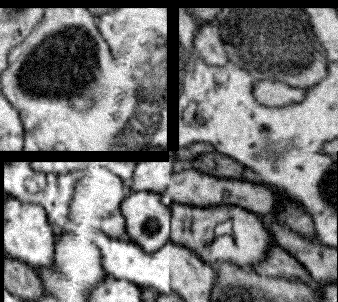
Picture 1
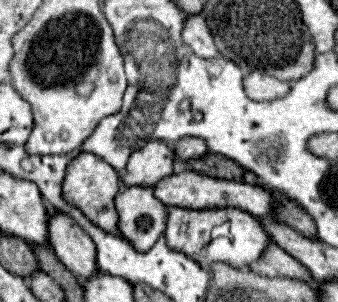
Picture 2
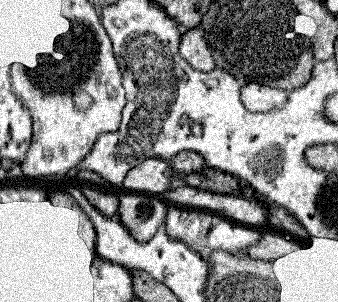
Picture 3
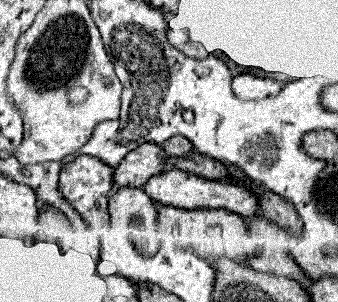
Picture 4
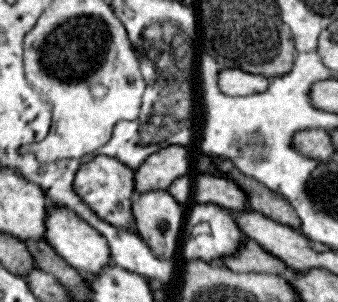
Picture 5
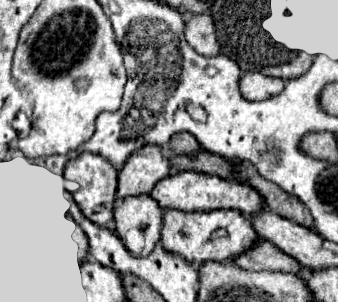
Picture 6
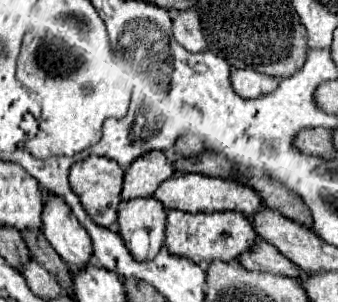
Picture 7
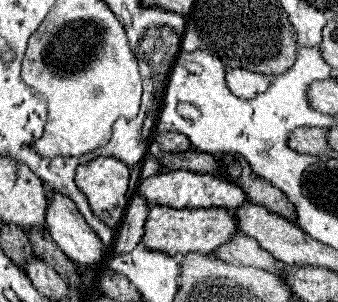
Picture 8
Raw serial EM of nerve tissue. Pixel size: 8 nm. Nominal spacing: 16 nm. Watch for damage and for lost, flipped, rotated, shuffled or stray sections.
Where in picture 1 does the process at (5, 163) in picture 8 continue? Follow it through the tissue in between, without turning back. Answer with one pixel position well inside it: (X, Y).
(24, 230)

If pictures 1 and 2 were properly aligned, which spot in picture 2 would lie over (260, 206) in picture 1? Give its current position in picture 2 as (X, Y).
(260, 208)

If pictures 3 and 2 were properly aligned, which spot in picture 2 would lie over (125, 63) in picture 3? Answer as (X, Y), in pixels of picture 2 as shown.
(127, 49)

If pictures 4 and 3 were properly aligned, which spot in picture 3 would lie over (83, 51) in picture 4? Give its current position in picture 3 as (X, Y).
(90, 58)

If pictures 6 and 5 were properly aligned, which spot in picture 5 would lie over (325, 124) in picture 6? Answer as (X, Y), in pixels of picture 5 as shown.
(317, 120)

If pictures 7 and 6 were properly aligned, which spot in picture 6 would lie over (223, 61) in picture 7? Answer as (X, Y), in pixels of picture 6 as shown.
(233, 64)

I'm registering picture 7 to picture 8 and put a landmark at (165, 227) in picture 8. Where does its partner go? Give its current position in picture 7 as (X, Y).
(184, 232)

